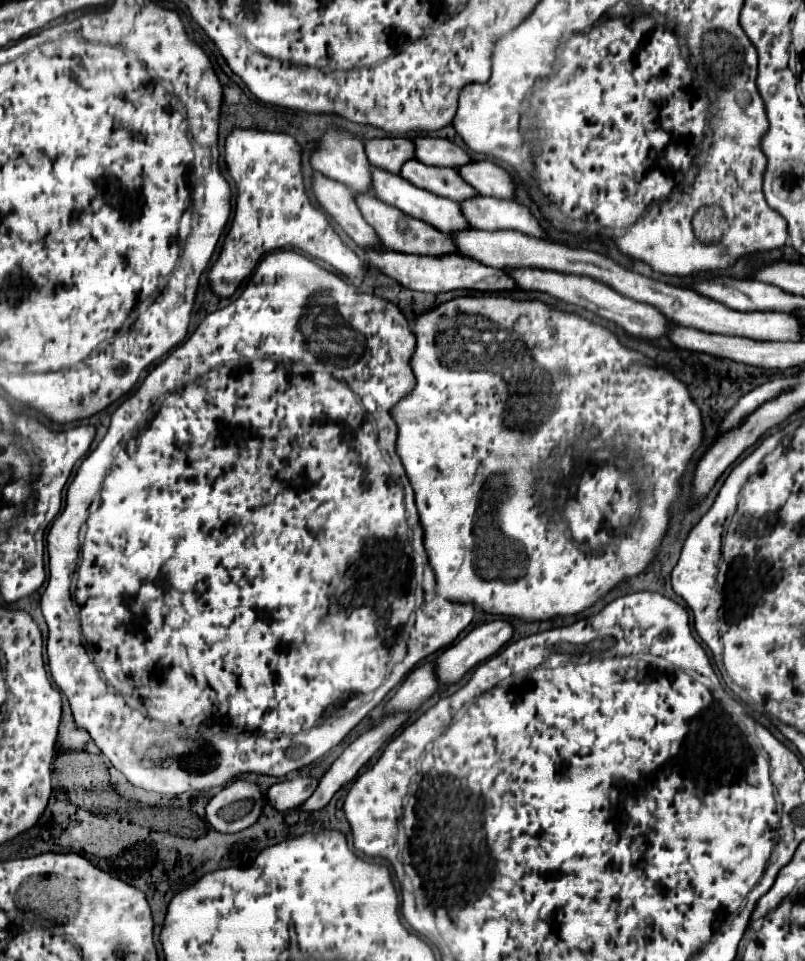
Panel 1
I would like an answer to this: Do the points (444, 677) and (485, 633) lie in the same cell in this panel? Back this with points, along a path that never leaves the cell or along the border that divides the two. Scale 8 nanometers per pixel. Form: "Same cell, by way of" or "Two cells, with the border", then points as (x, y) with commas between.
Same cell, by way of (450, 667)

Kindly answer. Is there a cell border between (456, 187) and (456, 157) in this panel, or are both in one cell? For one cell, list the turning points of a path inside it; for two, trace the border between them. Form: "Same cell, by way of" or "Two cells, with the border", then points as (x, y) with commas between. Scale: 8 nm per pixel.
Two cells, with the border (415, 159), (418, 160), (418, 162), (422, 162), (422, 164), (427, 164), (428, 166), (450, 167), (458, 169)

